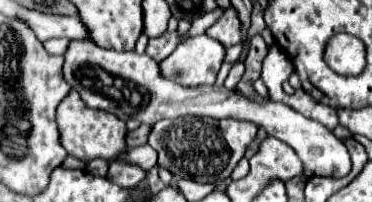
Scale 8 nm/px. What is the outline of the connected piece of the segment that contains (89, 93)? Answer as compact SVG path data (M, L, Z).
M72 39L68 49L64 51L64 79L68 85L80 93L84 103L92 109L100 109L116 115L122 121L136 119L140 123L154 125L160 119L176 119L184 115L196 117L212 117L212 119L238 119L250 121L256 127L266 129L268 135L288 143L304 165L304 175L320 175L320 177L344 177L350 173L350 155L344 143L334 137L322 123L304 117L294 111L286 103L278 103L266 99L264 103L256 103L244 97L238 89L226 89L224 85L200 85L200 87L184 87L170 79L166 79L154 59L146 53L118 53L108 51L94 45L90 39Z

